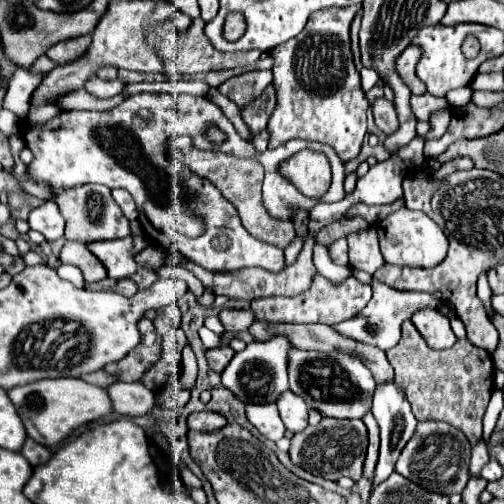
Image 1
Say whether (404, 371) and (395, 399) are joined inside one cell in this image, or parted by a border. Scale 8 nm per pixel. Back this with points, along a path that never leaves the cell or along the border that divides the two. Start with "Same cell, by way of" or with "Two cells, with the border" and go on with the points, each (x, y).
Two cells, with the border (394, 380), (397, 386), (406, 394), (413, 414), (418, 421)

